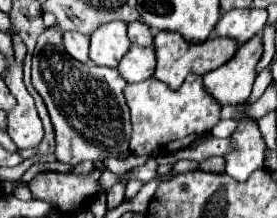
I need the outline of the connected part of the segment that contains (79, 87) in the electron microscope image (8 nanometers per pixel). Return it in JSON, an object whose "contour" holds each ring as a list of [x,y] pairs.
{"contour":[[[58,25],[44,29],[44,33],[36,41],[34,55],[32,55],[32,85],[44,99],[44,105],[52,119],[52,127],[54,127],[54,135],[56,135],[54,153],[56,153],[58,161],[78,165],[82,161],[102,161],[106,155],[120,155],[120,153],[130,151],[128,143],[130,143],[132,125],[130,125],[128,105],[122,95],[126,81],[122,79],[122,75],[116,69],[96,67],[90,63],[80,63],[80,61],[72,59],[62,45],[62,31]]]}

